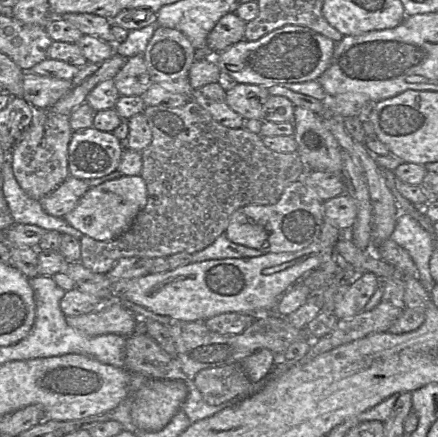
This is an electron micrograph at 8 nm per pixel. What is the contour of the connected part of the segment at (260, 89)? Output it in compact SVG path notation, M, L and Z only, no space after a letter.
M237 83L226 91L225 100L228 106L244 119L263 120L264 104L269 96L268 87Z

